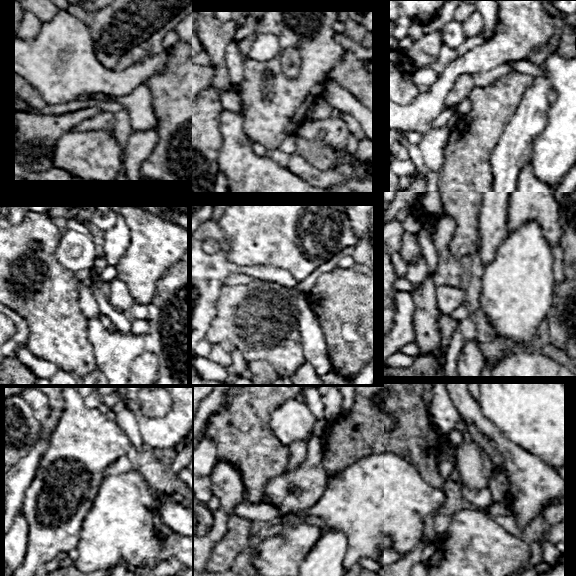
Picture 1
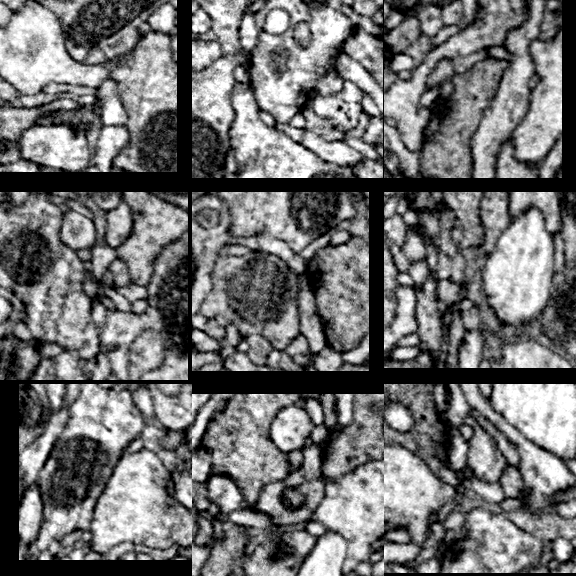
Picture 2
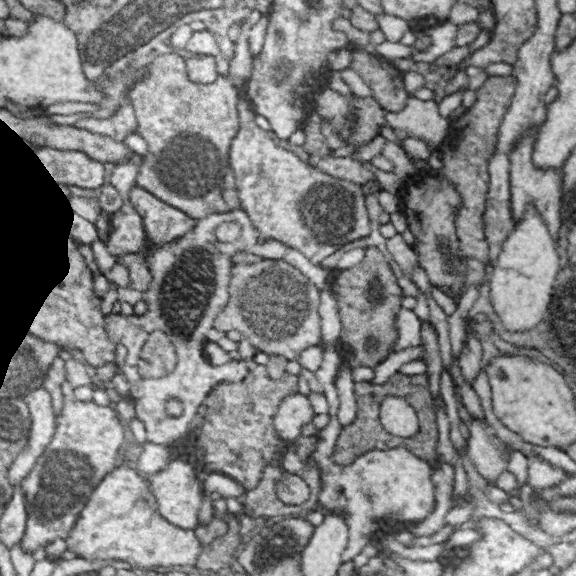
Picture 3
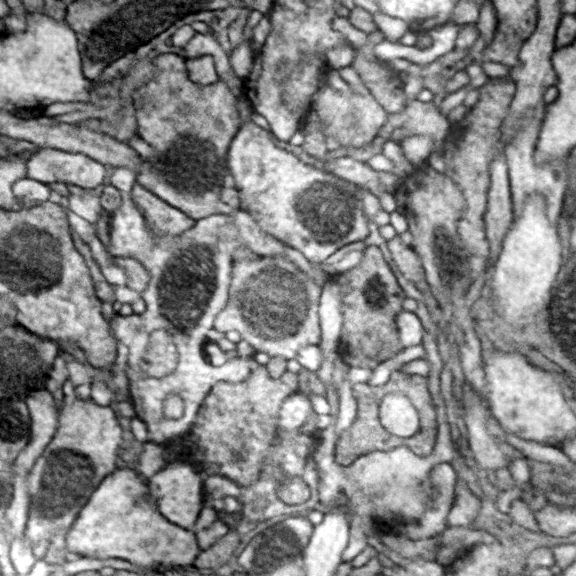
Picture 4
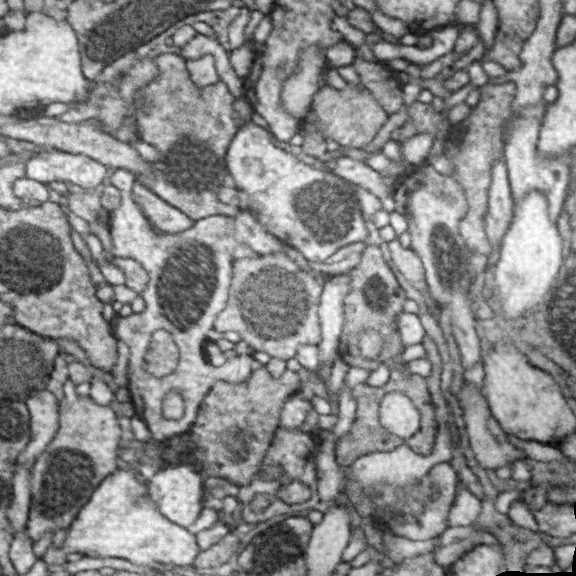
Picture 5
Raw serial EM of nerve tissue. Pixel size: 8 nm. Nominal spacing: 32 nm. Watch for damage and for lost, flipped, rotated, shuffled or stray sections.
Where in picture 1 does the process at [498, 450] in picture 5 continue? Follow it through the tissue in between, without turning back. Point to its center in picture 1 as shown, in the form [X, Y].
[475, 467]

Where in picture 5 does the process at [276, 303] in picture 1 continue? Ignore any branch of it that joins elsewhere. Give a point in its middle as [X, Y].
[275, 315]

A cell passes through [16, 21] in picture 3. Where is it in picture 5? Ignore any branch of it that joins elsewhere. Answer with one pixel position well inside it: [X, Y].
[15, 20]

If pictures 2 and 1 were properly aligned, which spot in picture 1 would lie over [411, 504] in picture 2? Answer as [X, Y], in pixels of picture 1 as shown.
[399, 508]

